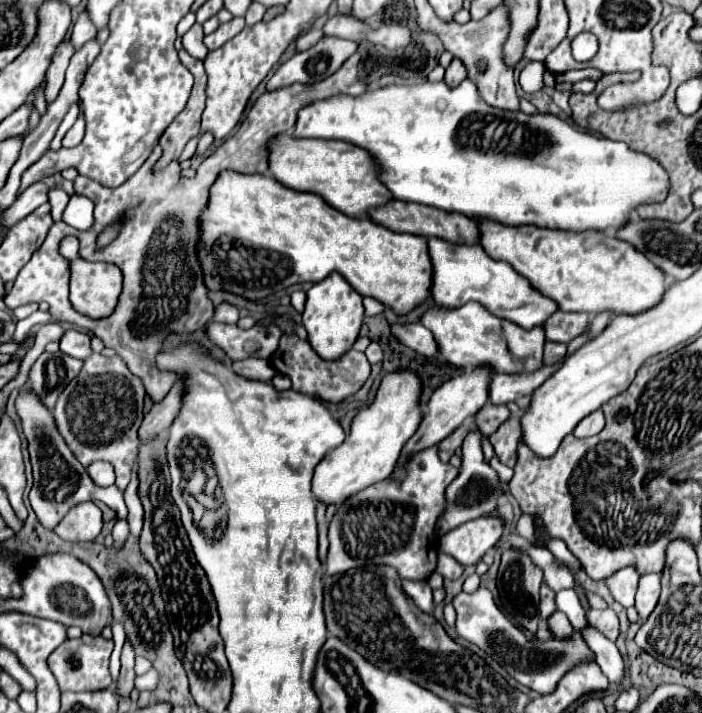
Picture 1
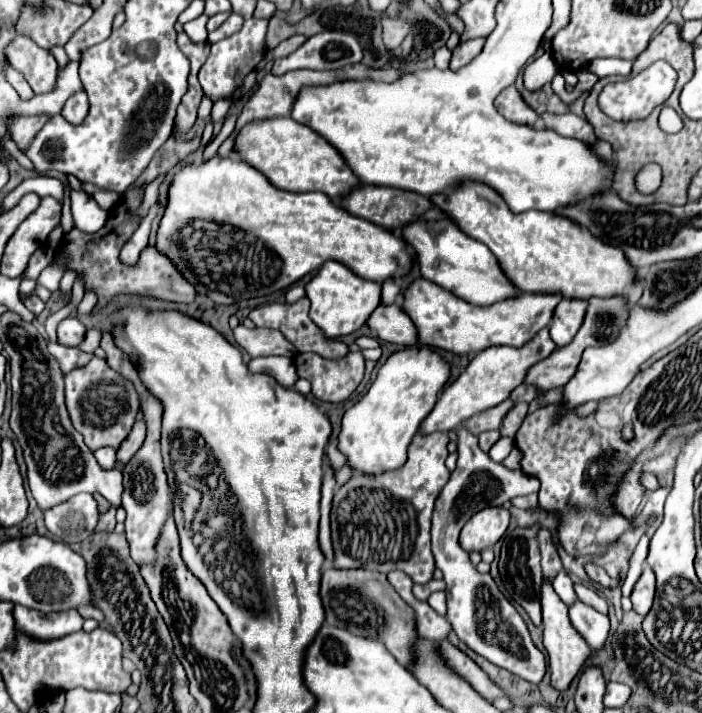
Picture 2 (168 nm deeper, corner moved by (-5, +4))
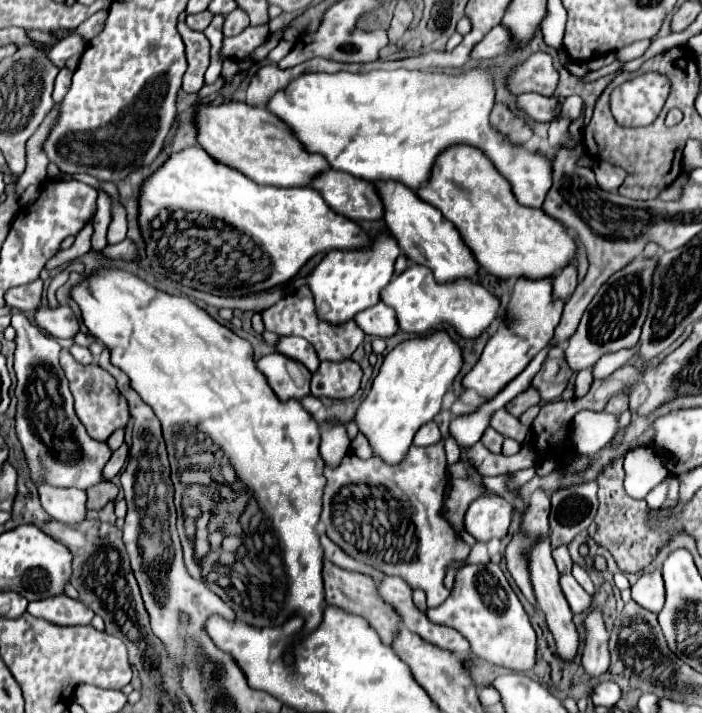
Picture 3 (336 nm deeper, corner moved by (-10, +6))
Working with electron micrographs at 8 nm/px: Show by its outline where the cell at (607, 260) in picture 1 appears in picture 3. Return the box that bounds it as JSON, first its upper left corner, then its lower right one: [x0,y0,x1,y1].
[418,146,578,280]

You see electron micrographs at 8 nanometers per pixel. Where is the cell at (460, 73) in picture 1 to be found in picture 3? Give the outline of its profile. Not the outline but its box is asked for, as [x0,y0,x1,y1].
[472,26,510,62]

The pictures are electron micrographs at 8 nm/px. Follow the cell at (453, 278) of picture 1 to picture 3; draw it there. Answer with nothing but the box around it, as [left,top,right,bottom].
[376,182,480,284]

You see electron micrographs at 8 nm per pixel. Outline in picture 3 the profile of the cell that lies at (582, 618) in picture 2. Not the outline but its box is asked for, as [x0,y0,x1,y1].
[560,574,594,614]

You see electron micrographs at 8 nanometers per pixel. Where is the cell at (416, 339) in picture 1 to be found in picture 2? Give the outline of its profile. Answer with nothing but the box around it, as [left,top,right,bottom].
[367,304,417,346]

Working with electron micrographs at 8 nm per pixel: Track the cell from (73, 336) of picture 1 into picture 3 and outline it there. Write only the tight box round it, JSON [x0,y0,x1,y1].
[36,306,80,338]

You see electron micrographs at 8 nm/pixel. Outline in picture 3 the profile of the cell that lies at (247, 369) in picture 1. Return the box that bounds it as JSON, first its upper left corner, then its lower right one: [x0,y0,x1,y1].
[258,354,310,400]

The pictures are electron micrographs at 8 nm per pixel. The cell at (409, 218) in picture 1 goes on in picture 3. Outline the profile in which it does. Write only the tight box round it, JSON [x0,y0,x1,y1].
[310,170,384,220]

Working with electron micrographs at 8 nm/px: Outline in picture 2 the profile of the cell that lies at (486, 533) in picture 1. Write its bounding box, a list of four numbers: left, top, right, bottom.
[461,508,509,552]

